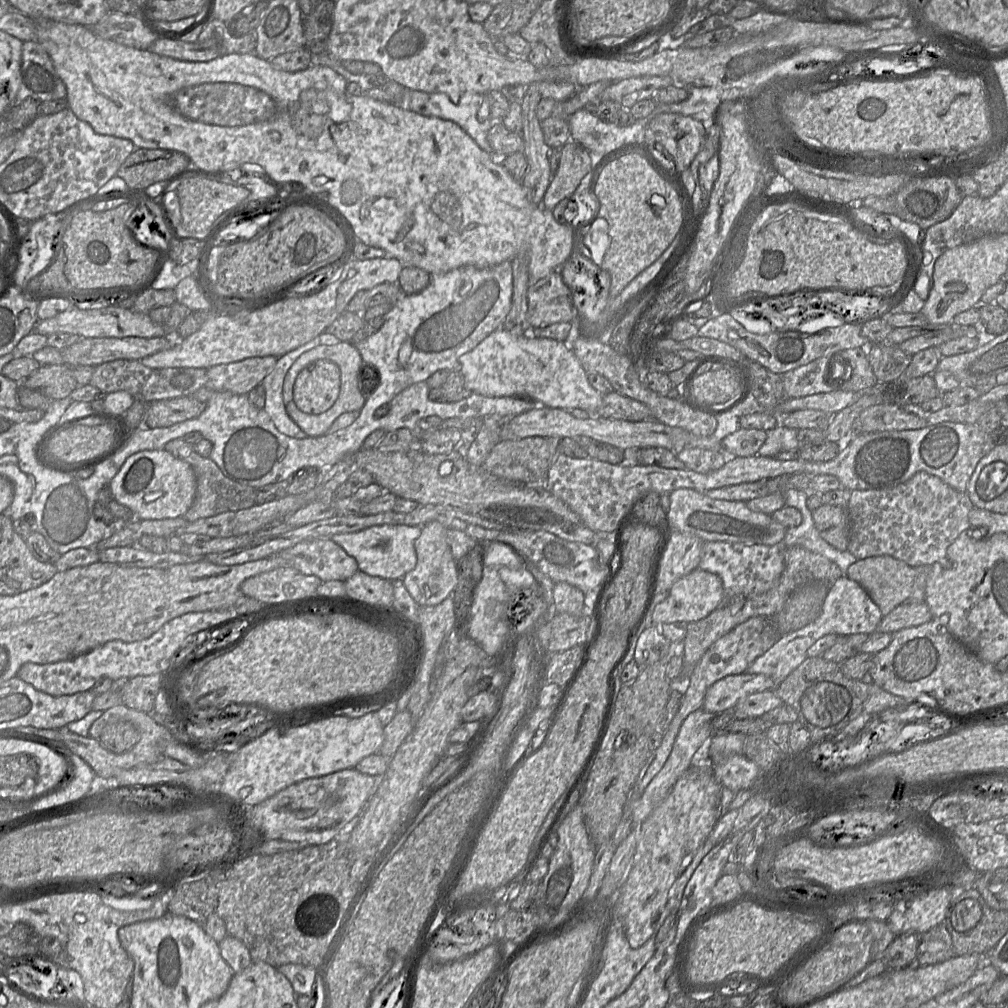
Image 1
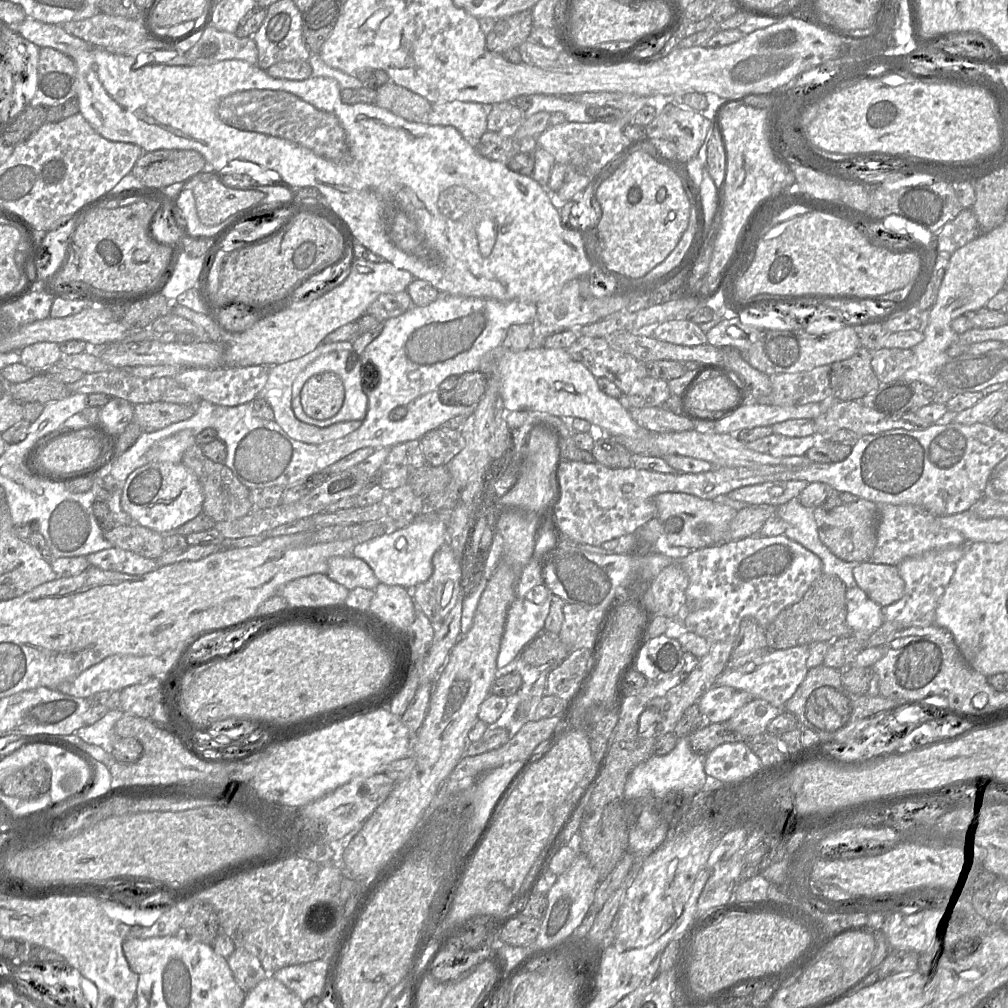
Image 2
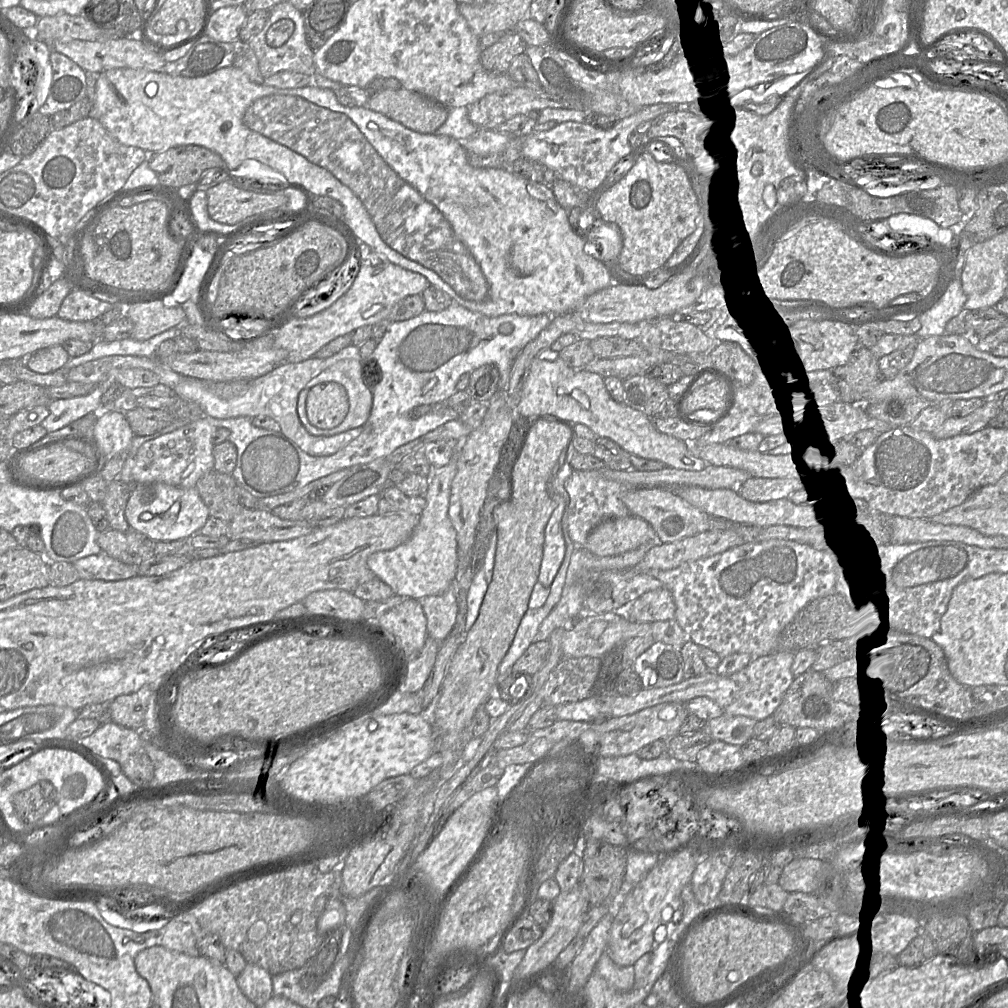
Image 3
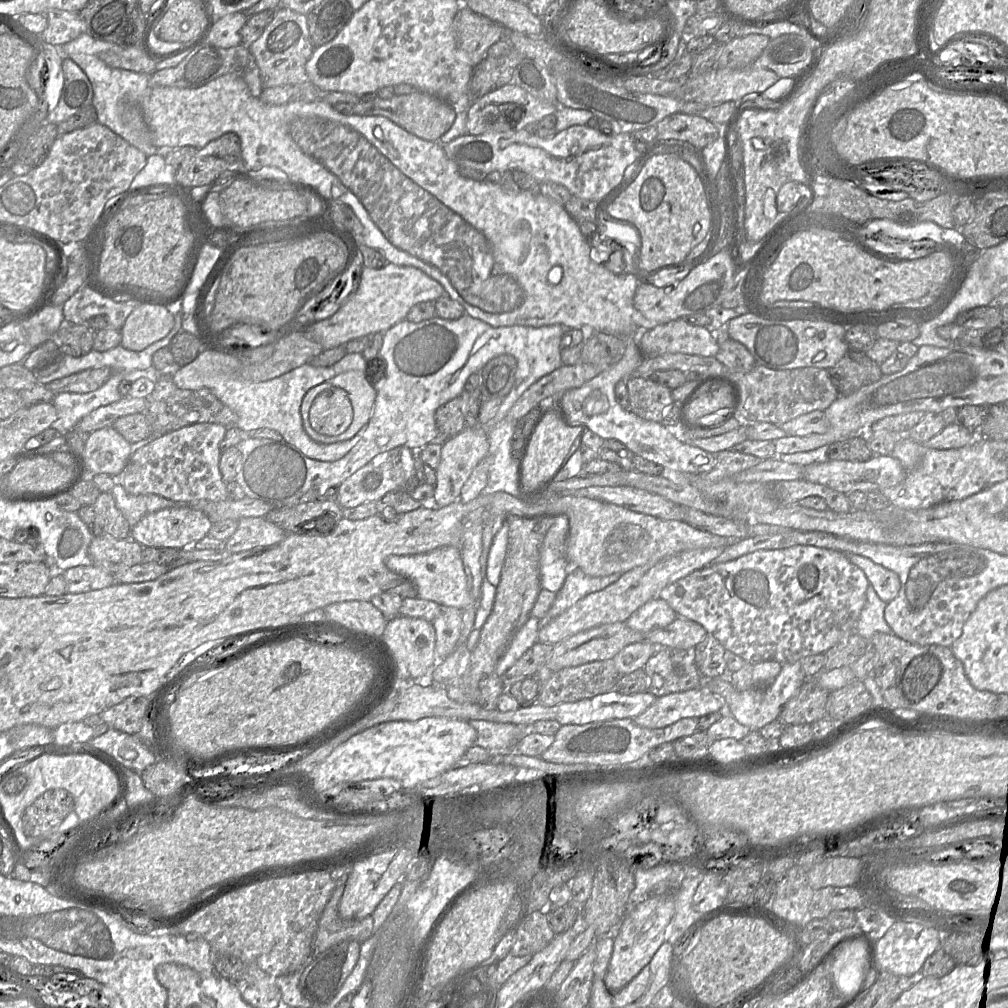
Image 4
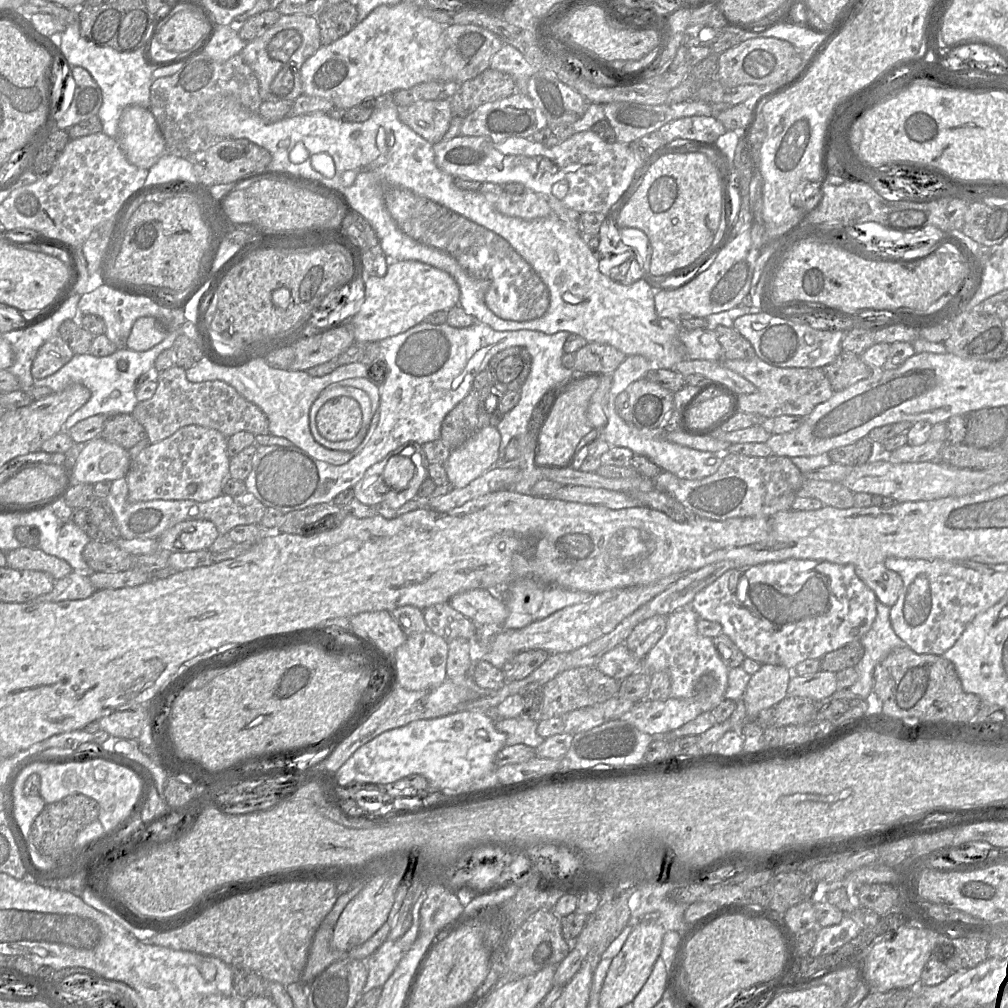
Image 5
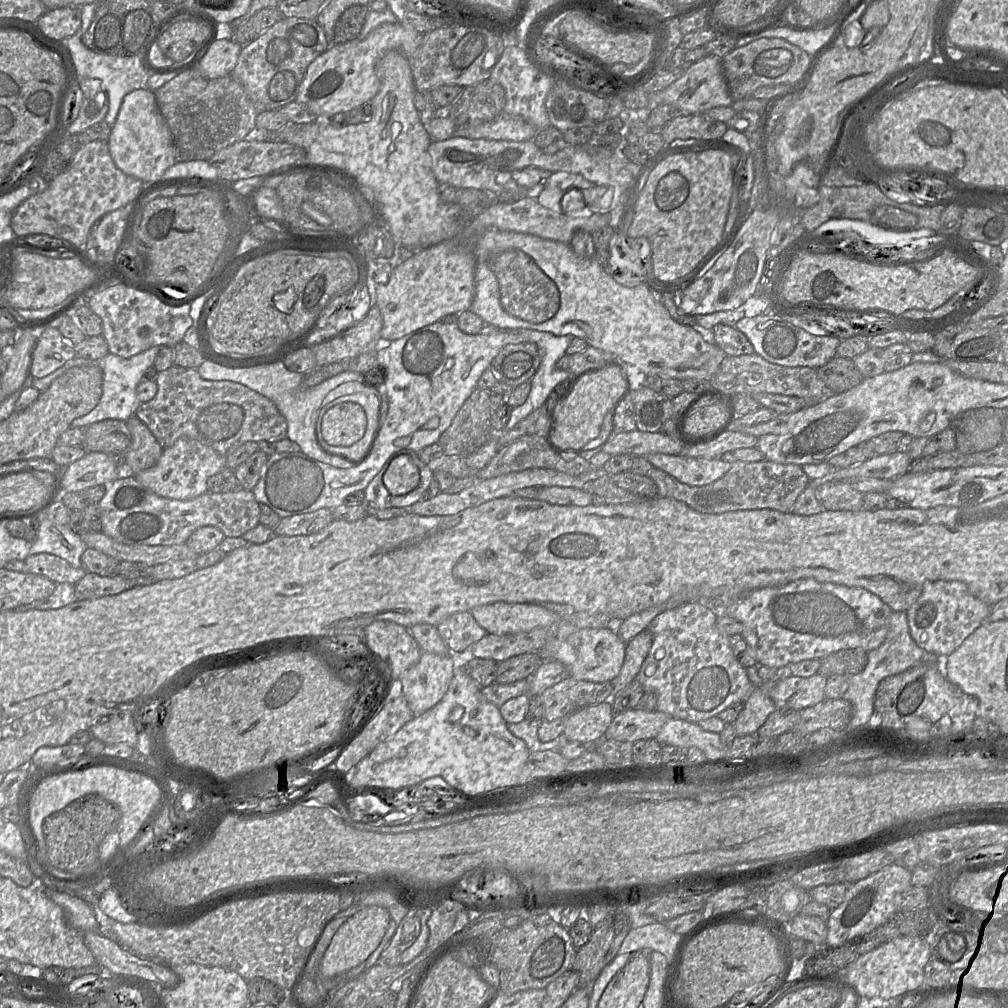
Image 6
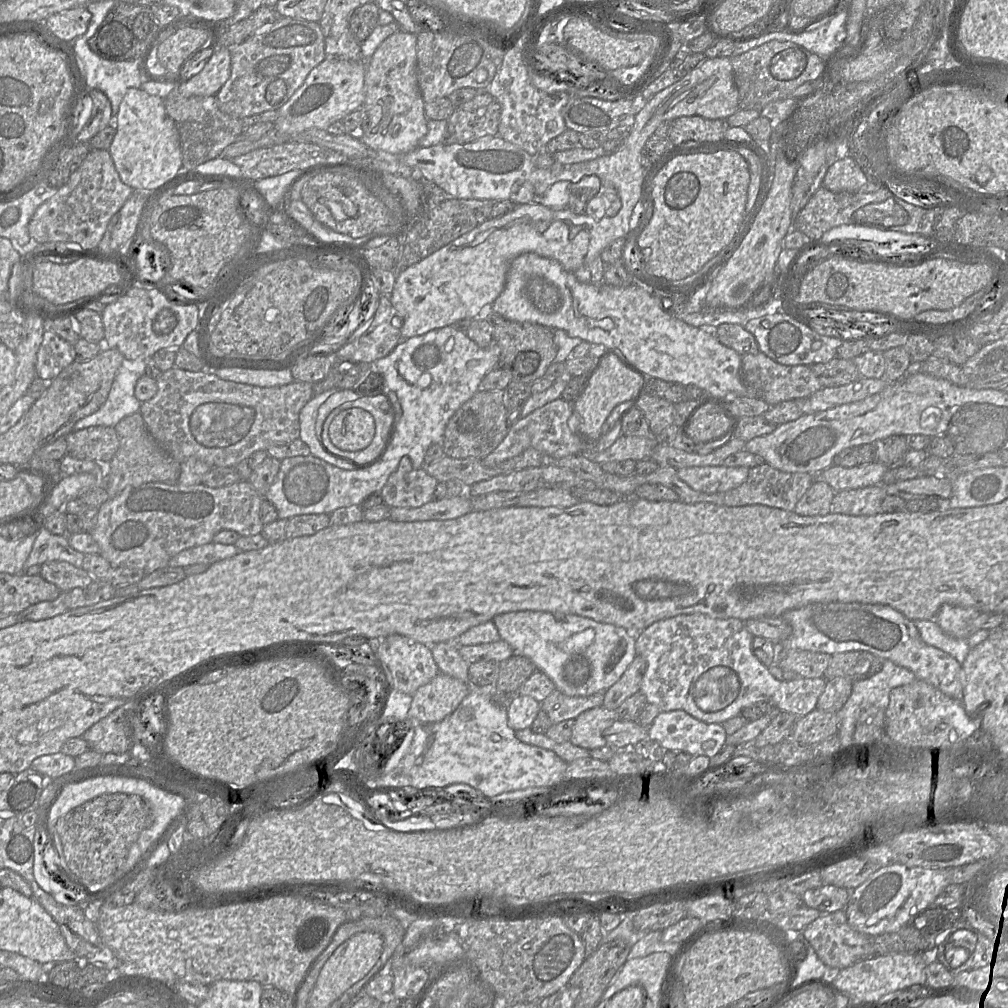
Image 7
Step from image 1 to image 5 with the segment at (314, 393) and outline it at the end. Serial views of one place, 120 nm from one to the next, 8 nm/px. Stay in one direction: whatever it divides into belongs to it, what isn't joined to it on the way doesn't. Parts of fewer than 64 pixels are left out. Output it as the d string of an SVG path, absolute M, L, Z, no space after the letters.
M346 396L326 401L316 414L319 434L331 442L353 438L359 431L361 422L362 411L358 402Z

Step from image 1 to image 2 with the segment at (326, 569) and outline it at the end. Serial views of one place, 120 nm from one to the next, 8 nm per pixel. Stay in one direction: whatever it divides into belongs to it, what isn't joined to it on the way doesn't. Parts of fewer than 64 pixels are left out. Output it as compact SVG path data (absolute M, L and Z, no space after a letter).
M353 556L331 557L326 575L348 590L356 587L374 590L380 583L371 568L363 560Z

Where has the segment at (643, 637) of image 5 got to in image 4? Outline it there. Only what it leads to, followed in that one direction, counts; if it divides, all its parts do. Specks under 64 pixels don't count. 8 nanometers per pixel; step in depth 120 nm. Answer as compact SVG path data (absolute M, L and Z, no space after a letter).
M654 598L637 609L626 621L636 631L648 632L671 624L677 613L661 598Z

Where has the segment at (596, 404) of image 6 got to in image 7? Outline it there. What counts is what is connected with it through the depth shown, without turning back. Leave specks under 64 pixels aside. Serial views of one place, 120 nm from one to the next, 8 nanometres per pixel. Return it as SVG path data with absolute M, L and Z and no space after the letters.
M616 353L607 354L600 362L588 387L577 399L574 412L570 417L569 427L592 438L600 438L602 426L612 410L619 404L635 400L642 394L644 376L632 370Z

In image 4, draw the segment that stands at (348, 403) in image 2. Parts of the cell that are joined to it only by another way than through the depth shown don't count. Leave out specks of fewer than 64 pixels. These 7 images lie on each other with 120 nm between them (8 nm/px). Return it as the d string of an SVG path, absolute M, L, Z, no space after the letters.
M349 370L324 382L346 390L353 406L353 421L345 432L337 436L320 434L310 428L309 424L303 424L303 426L308 435L319 442L335 443L351 439L368 423L372 416L377 380L371 379L365 371Z

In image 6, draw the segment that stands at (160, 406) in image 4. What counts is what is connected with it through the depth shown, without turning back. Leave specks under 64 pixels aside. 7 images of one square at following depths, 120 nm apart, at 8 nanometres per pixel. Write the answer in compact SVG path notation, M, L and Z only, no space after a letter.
M175 365L171 366L167 370L159 372L157 374L156 383L158 386L157 394L150 401L140 404L135 412L135 416L139 418L149 428L149 430L154 435L162 449L166 449L172 446L179 438L190 438L197 440L202 444L211 447L219 454L226 456L229 453L229 451L232 451L233 449L247 441L278 441L287 437L287 422L283 415L278 411L275 404L265 396L249 389L248 387L242 384L232 381L205 380L201 378L201 376L198 374L197 369L184 368Z

